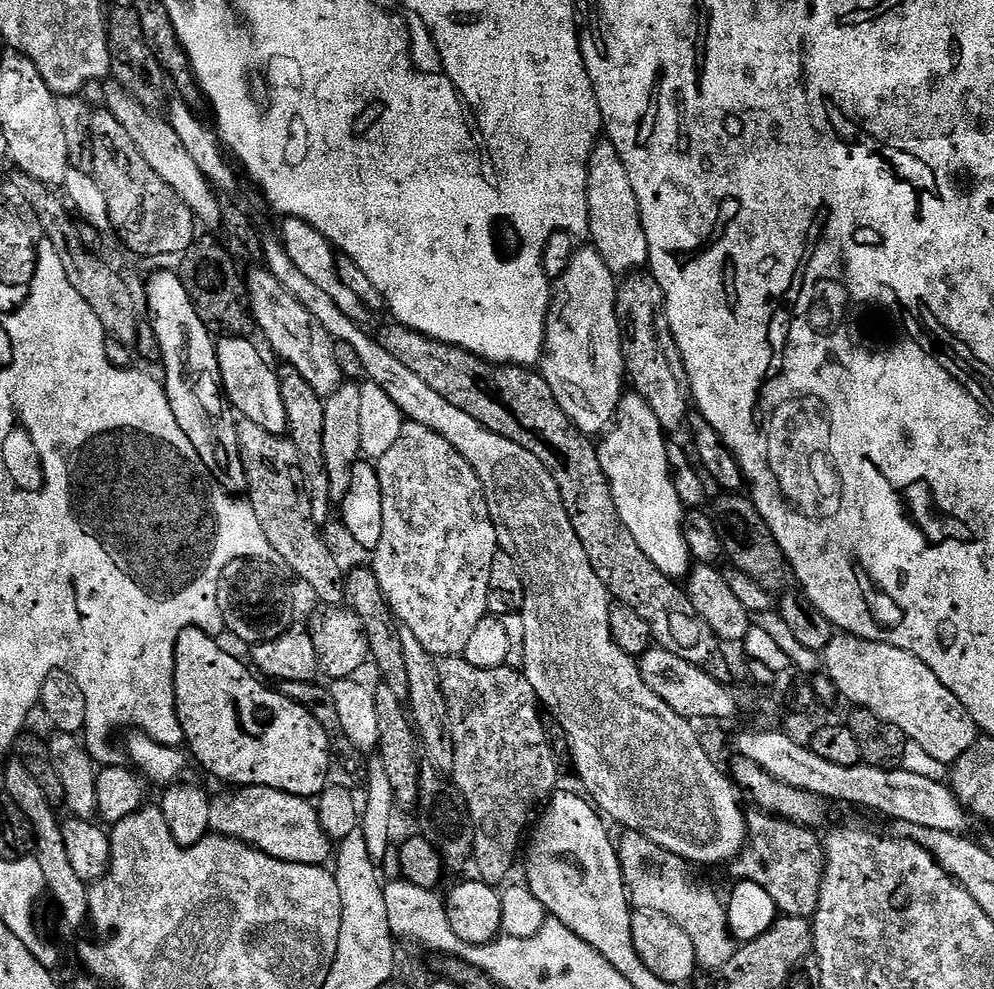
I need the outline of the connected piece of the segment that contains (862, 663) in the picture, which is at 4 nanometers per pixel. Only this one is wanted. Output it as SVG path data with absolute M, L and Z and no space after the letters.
M836 634L823 650L822 668L836 687L837 693L849 700L849 705L870 710L878 714L878 718L898 726L898 730L902 730L902 734L909 741L918 743L938 762L947 766L955 764L958 758L962 758L962 754L966 754L966 750L970 750L970 746L978 738L978 729L966 706L958 702L958 698L950 689L942 686L938 674L934 674L934 670L930 670L926 662L922 662L906 650L898 650L889 644L870 642L857 636Z

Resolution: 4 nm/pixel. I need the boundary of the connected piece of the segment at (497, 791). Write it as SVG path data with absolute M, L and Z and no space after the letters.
M463 655L439 657L436 669L448 703L448 716L452 719L452 740L460 747L458 763L452 767L450 776L462 798L466 798L466 806L476 828L474 865L485 881L497 882L511 870L516 851L520 848L520 839L523 836L525 839L533 823L534 813L557 791L556 760L552 757L552 748L548 745L548 736L540 721L541 709L538 707L536 692L523 671L509 666L470 666Z

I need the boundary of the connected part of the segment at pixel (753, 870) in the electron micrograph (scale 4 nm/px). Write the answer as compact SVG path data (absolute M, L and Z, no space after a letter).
M752 810L747 813L746 816L748 822L748 839L744 841L744 849L740 851L739 856L735 860L731 861L730 869L736 875L735 879L737 881L749 880L754 882L758 886L762 886L762 890L766 890L766 894L770 894L770 898L774 898L776 903L777 913L786 916L803 916L805 918L812 918L816 915L816 907L818 906L818 898L820 897L820 887L824 881L824 846L821 837L813 831L811 828L804 828L801 824L796 824L792 820L782 820L779 816L769 816L766 812L761 812L759 810Z

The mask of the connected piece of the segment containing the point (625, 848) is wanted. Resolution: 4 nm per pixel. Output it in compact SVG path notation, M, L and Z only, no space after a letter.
M625 831L624 837L618 840L618 851L620 853L620 869L624 875L624 884L628 888L628 898L631 907L636 910L650 910L660 912L666 918L670 918L682 930L686 930L690 942L694 942L694 954L696 963L701 969L715 970L721 964L730 962L732 956L737 955L738 944L731 932L728 930L728 910L725 901L708 884L699 884L691 876L689 865L680 856L659 848L650 838L646 838L637 832Z

